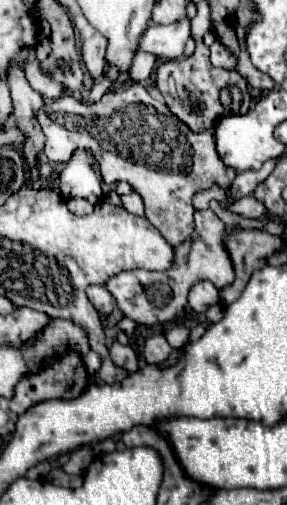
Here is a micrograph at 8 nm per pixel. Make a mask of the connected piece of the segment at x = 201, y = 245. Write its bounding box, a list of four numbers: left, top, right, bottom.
[105,208,235,328]

